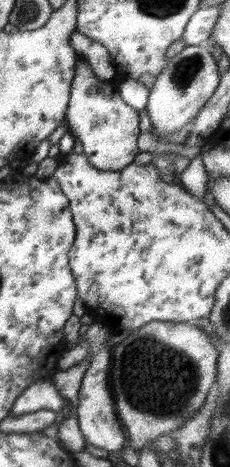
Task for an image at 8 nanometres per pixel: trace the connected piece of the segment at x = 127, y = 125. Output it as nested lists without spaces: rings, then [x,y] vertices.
[[[78,54],[65,123],[69,132],[81,141],[89,163],[98,170],[118,172],[134,163],[135,156],[140,152],[137,148],[139,114],[116,97],[117,90],[118,79],[100,80],[92,72],[87,60]]]

